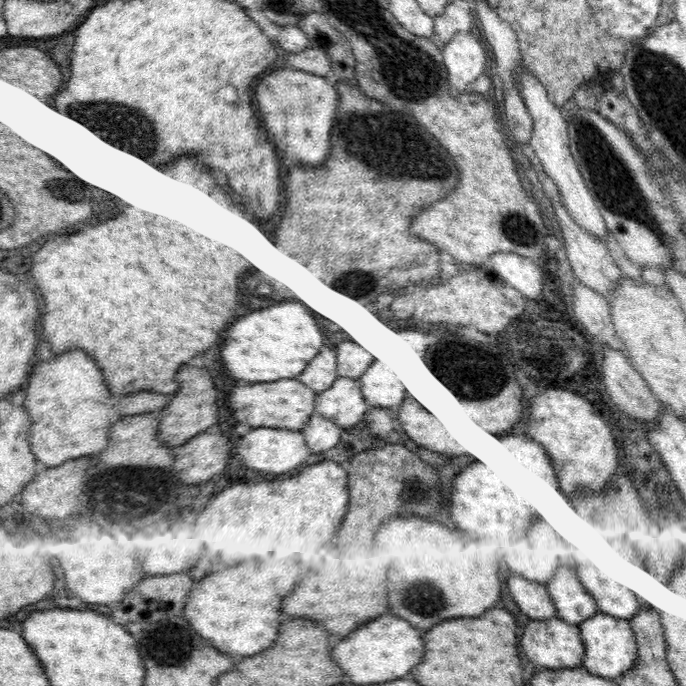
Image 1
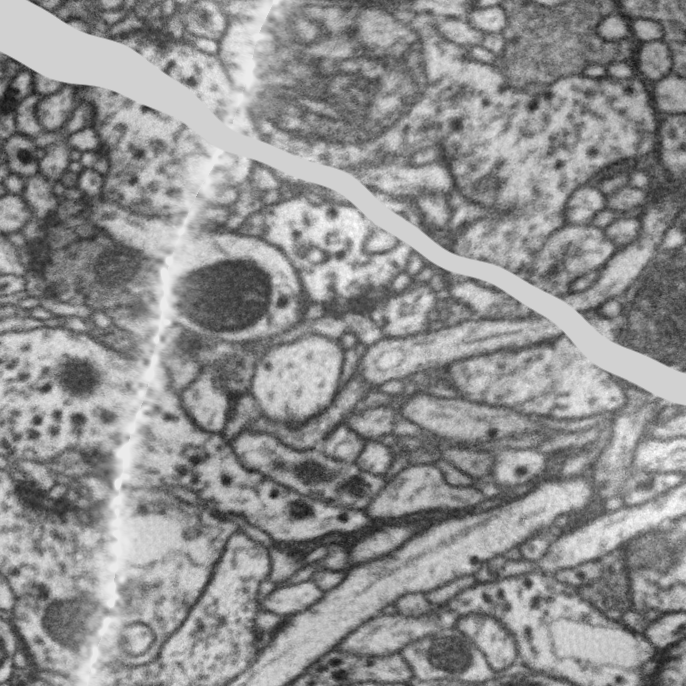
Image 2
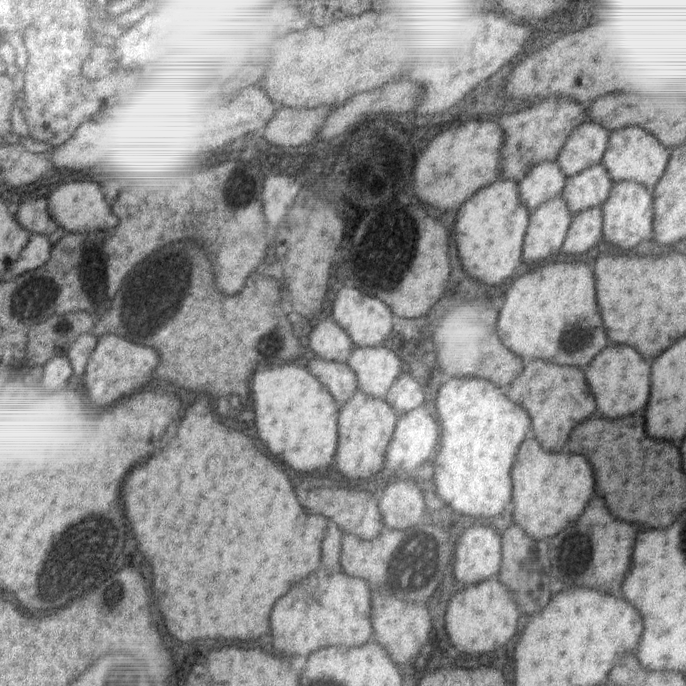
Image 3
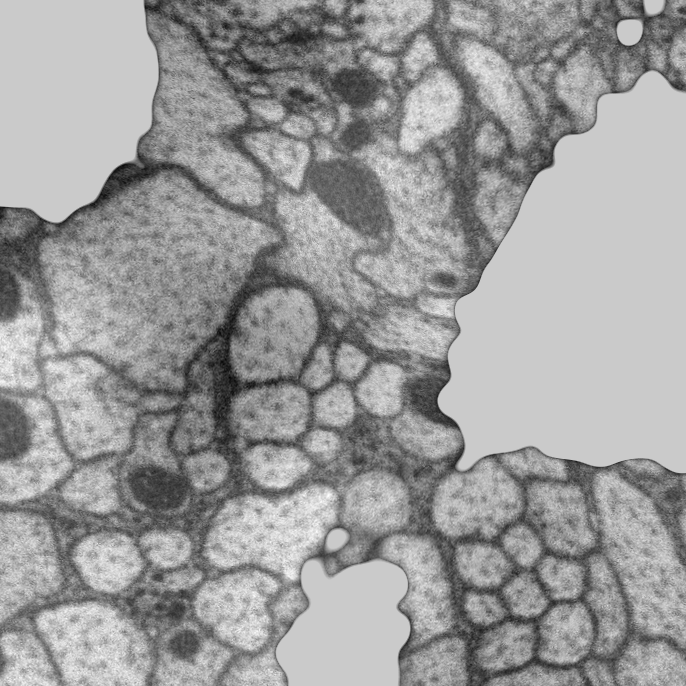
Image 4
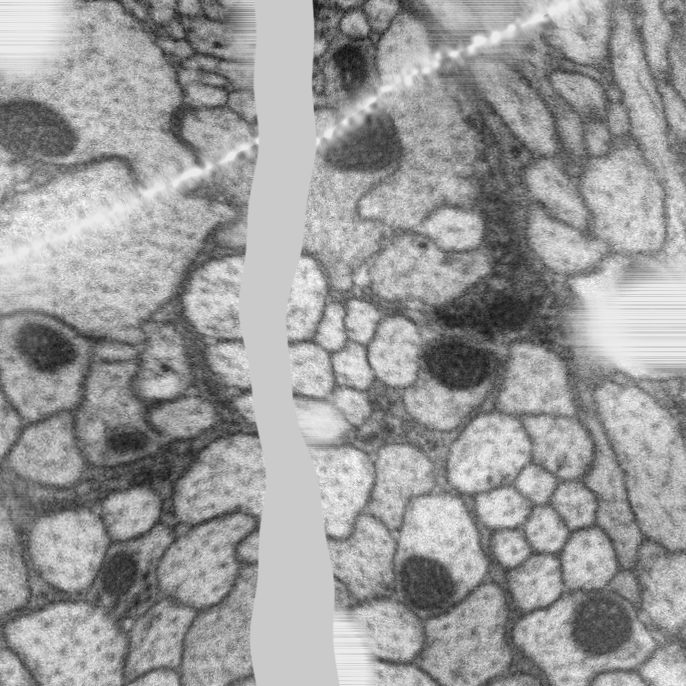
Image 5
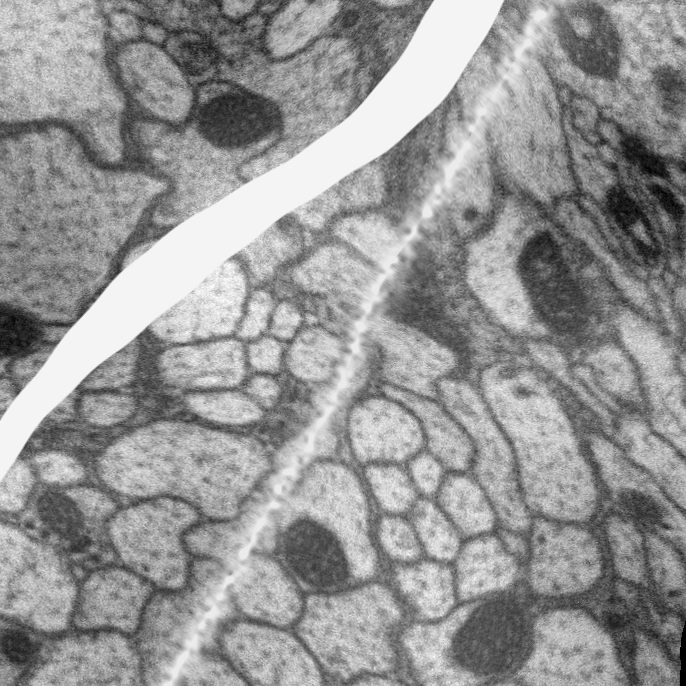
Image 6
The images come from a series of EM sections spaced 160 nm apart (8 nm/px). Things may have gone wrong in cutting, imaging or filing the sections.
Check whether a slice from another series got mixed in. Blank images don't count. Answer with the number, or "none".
2

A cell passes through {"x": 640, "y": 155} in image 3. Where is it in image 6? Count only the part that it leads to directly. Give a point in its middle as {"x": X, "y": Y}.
{"x": 482, "y": 567}

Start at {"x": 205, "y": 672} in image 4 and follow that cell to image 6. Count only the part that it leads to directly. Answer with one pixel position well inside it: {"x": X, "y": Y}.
{"x": 127, "y": 593}

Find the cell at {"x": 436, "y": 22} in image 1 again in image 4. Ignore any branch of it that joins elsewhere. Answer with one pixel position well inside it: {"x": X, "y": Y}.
{"x": 420, "y": 53}

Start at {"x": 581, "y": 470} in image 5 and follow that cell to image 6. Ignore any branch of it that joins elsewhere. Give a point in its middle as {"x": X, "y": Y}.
{"x": 444, "y": 438}

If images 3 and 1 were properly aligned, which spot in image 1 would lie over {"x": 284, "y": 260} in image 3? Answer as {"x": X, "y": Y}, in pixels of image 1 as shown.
{"x": 445, "y": 267}

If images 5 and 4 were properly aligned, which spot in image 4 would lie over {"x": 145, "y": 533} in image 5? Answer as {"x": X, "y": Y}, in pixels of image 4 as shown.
{"x": 171, "y": 563}

